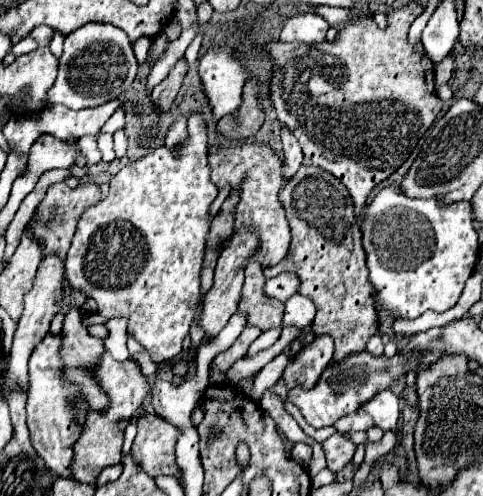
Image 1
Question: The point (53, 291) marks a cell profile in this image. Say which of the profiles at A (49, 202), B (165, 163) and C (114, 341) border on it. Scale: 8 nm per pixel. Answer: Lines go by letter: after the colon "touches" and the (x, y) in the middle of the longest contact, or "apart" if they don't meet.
A: touches (53, 251)
B: touches (64, 269)
C: apart

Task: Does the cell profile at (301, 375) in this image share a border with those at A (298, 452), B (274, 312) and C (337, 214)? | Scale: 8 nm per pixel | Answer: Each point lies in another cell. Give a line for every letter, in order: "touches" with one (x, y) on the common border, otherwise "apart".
A: apart
B: apart
C: touches (332, 344)

